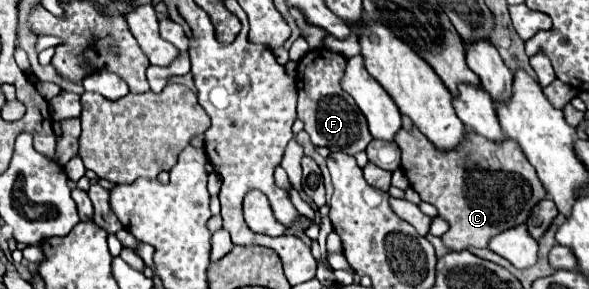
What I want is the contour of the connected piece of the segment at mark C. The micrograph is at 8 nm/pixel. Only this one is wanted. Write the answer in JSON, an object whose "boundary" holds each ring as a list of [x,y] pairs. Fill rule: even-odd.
{"boundary":[[[414,127],[412,131],[400,129],[394,141],[402,151],[402,171],[408,177],[410,187],[422,201],[432,203],[438,209],[438,215],[450,225],[450,229],[442,235],[442,243],[450,251],[488,247],[490,237],[526,223],[532,207],[546,197],[534,167],[512,139],[494,143],[482,135],[470,133],[458,149],[438,151]],[[490,173],[496,175],[496,183],[480,183],[482,179],[486,181],[486,175]]]}

